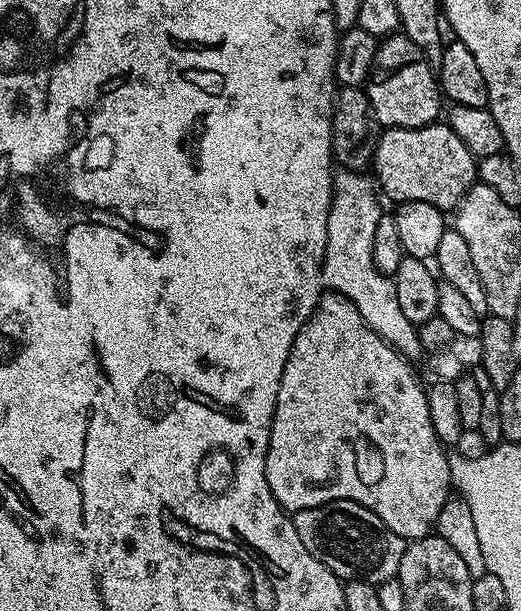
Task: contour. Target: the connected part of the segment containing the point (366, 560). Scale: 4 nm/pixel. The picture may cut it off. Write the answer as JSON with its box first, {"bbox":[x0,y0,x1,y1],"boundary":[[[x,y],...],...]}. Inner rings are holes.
{"bbox":[292,500,407,582],"boundary":[[[335,500],[319,504],[315,508],[303,508],[292,515],[295,532],[303,540],[303,548],[319,560],[336,578],[345,582],[363,580],[364,582],[386,582],[396,578],[397,569],[403,560],[407,542],[375,516],[363,504],[351,500]]]}

